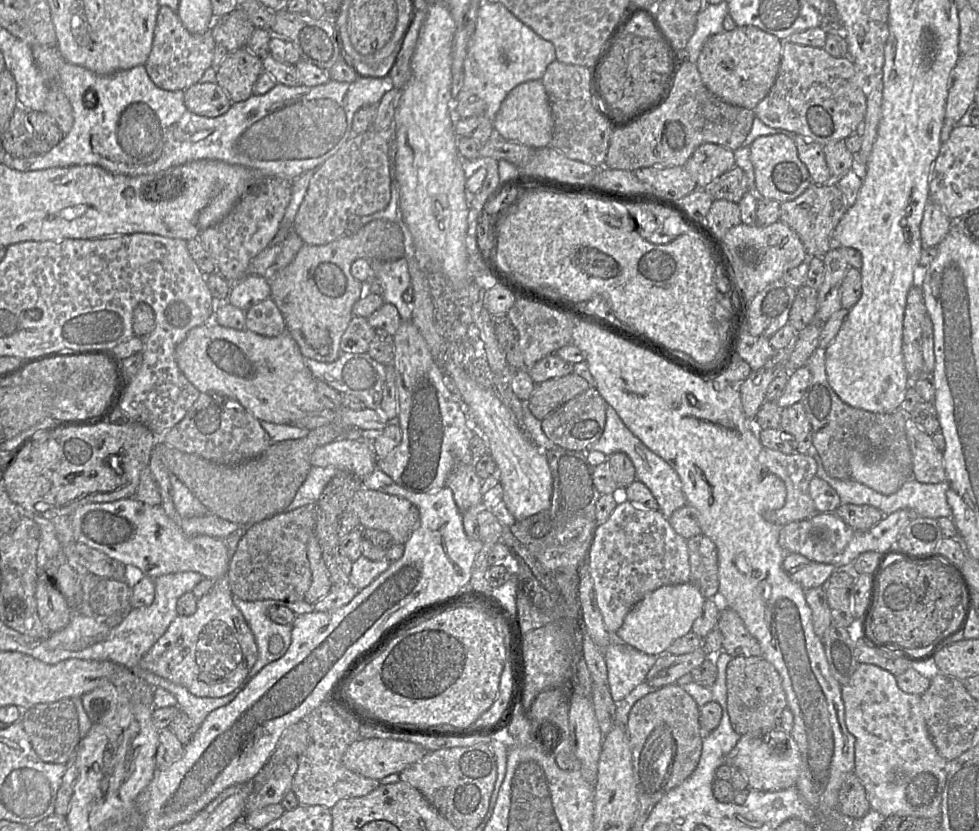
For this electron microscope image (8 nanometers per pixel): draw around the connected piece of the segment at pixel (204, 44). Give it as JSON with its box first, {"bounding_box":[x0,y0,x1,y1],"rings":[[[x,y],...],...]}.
{"bounding_box":[144,6,216,91],"rings":[[[160,6],[151,51],[144,66],[157,87],[168,91],[185,91],[199,82],[204,72],[212,66],[215,48],[216,43],[210,29],[202,34],[190,33],[176,12],[167,6]]]}

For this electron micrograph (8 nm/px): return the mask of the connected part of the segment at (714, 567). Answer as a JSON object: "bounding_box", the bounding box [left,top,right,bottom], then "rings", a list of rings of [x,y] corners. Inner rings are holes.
{"bounding_box":[687,535,718,599],"rings":[[[698,535],[687,540],[690,563],[689,582],[705,599],[717,599],[718,553],[716,545],[706,536]]]}

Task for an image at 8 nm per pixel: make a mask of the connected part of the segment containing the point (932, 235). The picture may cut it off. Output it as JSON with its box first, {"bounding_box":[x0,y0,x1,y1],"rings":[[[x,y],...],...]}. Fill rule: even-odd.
{"bounding_box":[920,202,951,247],"rings":[[[929,202],[924,210],[920,225],[922,247],[937,247],[951,230],[951,219],[940,206]]]}

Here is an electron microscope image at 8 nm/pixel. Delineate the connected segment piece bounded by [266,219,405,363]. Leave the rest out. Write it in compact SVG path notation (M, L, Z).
M385 219L374 220L352 235L343 235L324 245L304 243L295 258L286 267L266 276L271 291L270 297L282 313L287 332L295 340L304 358L330 363L337 360L341 354L340 341L353 317L353 306L366 292L366 285L351 274L352 263L361 258L396 260L404 255L403 233L400 226Z

